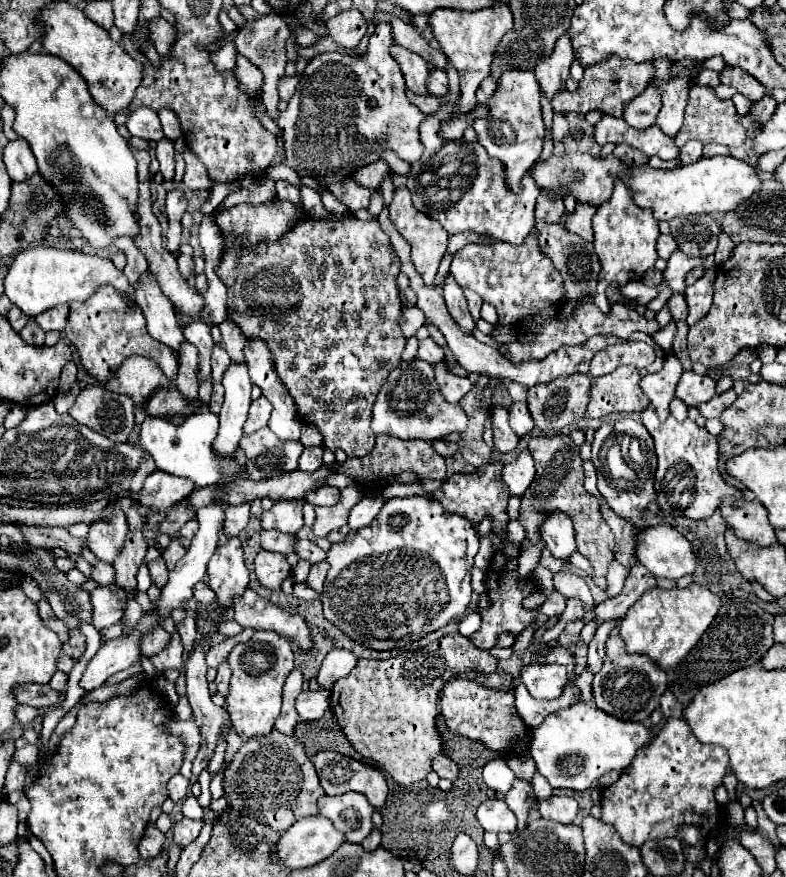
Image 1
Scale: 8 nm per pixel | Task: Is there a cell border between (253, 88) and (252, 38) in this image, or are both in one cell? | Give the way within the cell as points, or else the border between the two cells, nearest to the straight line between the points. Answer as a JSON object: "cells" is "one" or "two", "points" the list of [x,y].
{"cells":"two","points":[[237,53],[246,56],[248,60],[251,60],[251,63],[256,64],[262,71],[263,86],[260,95]]}

